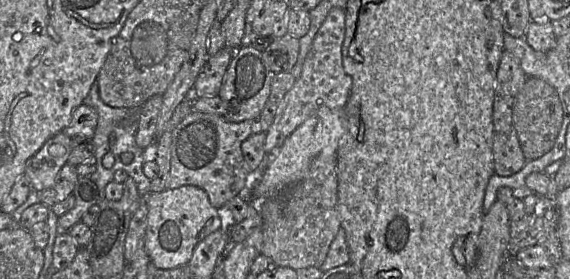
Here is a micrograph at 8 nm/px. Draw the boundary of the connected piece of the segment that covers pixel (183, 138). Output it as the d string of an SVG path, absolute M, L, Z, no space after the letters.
M192 111L172 132L170 171L166 189L184 185L202 188L210 203L220 209L229 200L238 196L246 186L247 172L241 144L251 134L253 120L229 122L218 114Z

